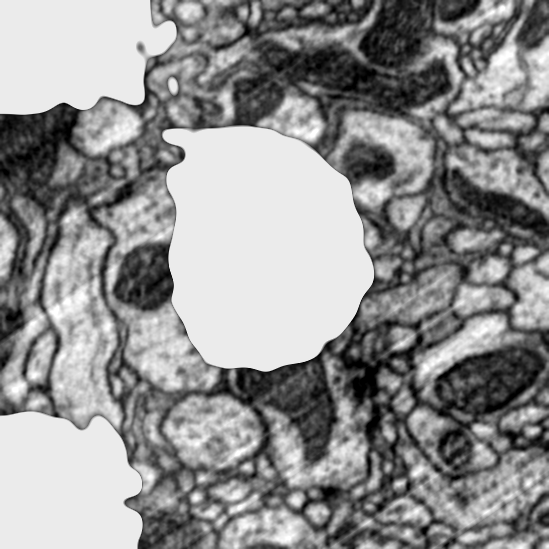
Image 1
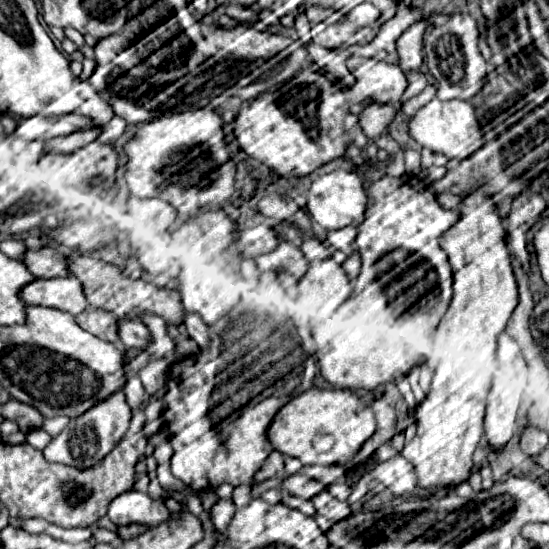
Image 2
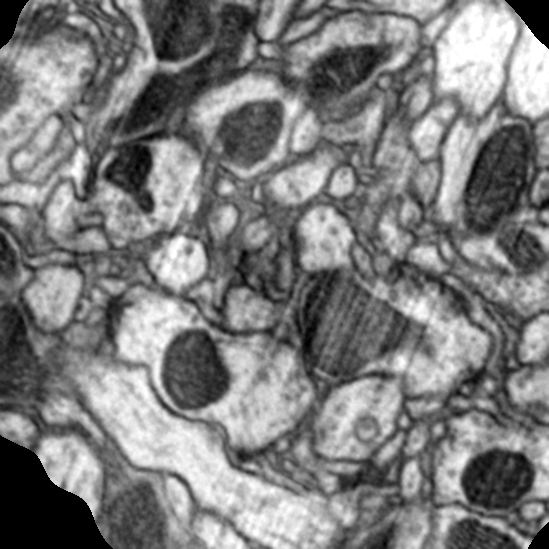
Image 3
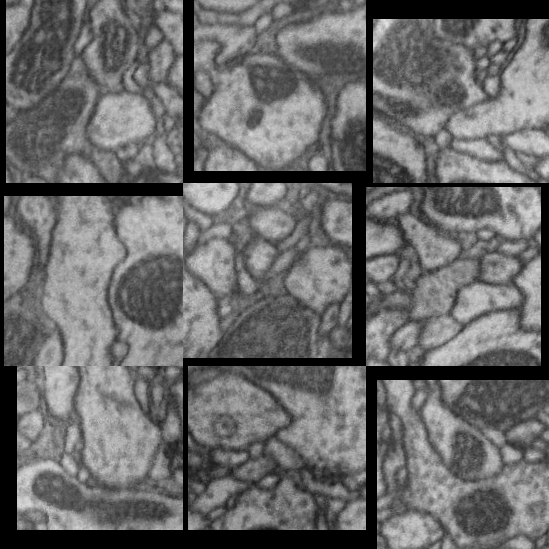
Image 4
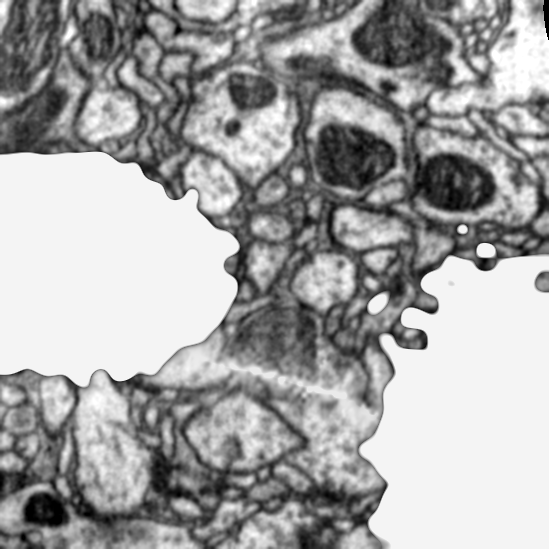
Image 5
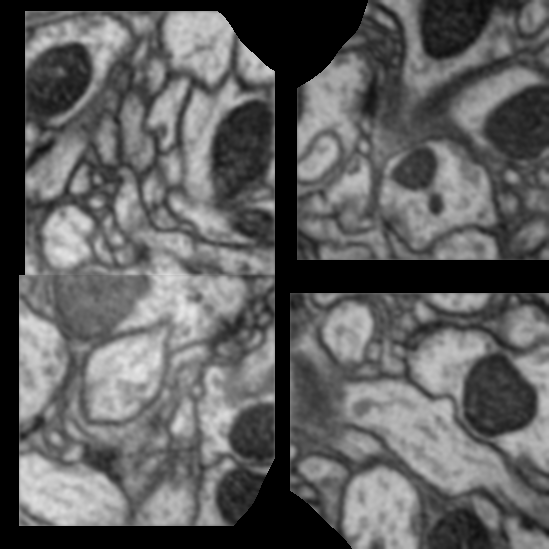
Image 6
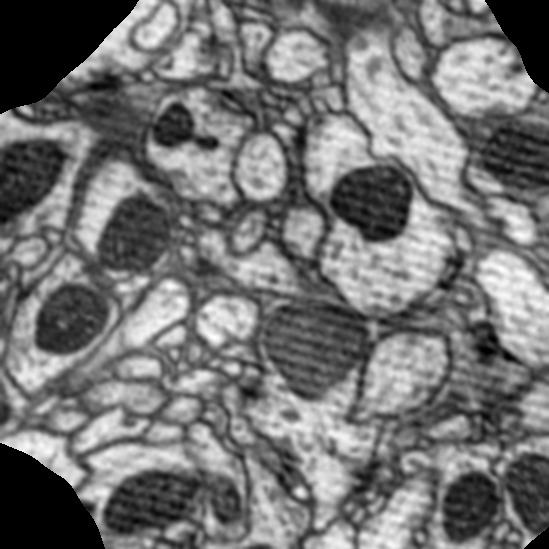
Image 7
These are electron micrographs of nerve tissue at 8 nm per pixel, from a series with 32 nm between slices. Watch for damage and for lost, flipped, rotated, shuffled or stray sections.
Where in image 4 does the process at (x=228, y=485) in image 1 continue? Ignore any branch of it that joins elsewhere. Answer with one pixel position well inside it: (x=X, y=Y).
(x=251, y=472)

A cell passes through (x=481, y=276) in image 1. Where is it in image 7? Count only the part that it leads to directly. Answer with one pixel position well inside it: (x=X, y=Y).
(x=69, y=416)

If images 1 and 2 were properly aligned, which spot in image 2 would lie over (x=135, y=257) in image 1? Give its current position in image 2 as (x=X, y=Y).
(x=421, y=261)

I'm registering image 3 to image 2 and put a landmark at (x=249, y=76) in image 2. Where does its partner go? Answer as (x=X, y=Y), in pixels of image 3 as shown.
(x=144, y=117)

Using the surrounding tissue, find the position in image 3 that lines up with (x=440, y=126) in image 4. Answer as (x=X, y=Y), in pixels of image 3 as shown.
(x=254, y=45)

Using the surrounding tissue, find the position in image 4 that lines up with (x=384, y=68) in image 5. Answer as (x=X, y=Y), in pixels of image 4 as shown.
(x=401, y=90)

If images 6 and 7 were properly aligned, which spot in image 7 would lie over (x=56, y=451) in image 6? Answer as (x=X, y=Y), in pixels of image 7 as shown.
(x=475, y=299)

